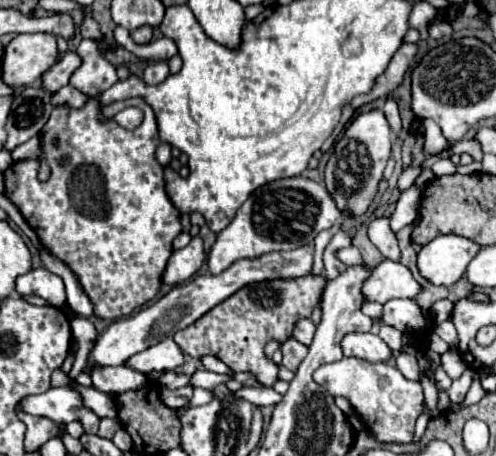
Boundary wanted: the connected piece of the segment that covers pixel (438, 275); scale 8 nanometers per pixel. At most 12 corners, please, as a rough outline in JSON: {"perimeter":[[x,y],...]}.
{"perimeter":[[444,234],[422,246],[418,270],[432,284],[464,276],[480,244]]}

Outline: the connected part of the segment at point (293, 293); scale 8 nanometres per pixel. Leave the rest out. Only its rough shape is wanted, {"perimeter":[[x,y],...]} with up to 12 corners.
{"perimeter":[[322,274],[254,282],[174,342],[270,388],[270,340],[320,306]]}

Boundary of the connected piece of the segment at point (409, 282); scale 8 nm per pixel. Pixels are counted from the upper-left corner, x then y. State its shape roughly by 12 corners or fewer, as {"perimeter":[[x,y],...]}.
{"perimeter":[[384,260],[364,282],[372,302],[414,298],[422,286],[412,272]]}

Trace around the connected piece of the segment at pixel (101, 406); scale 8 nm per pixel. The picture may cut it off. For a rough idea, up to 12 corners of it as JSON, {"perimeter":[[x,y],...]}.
{"perimeter":[[86,386],[80,390],[86,406],[100,418],[116,418],[114,400]]}

